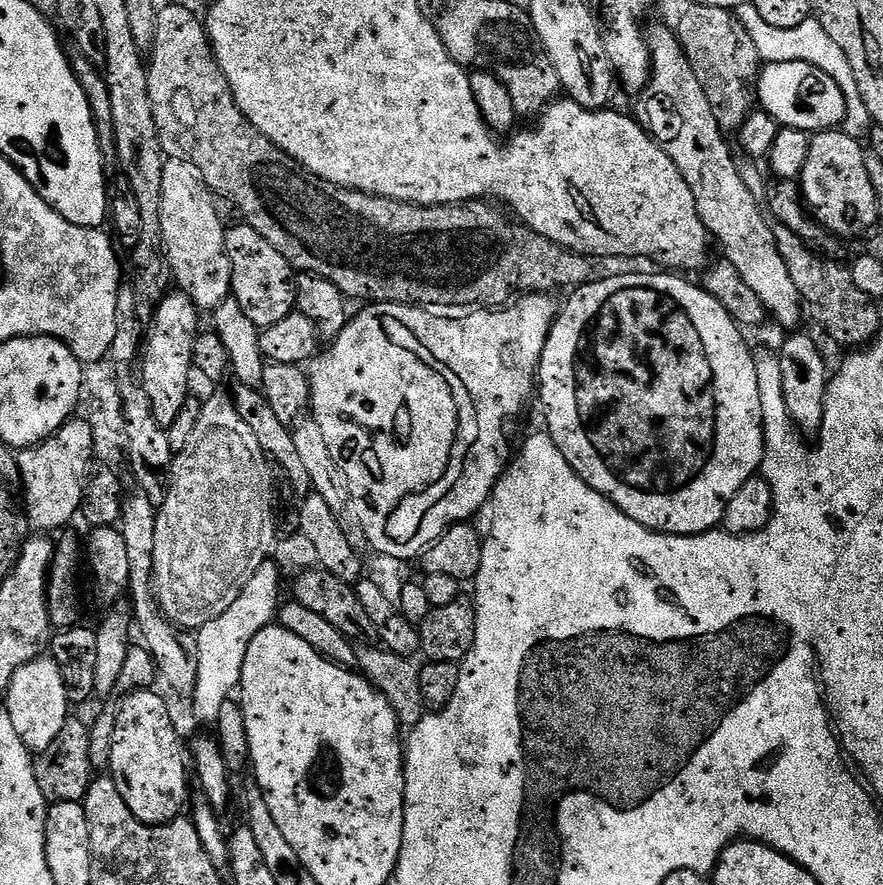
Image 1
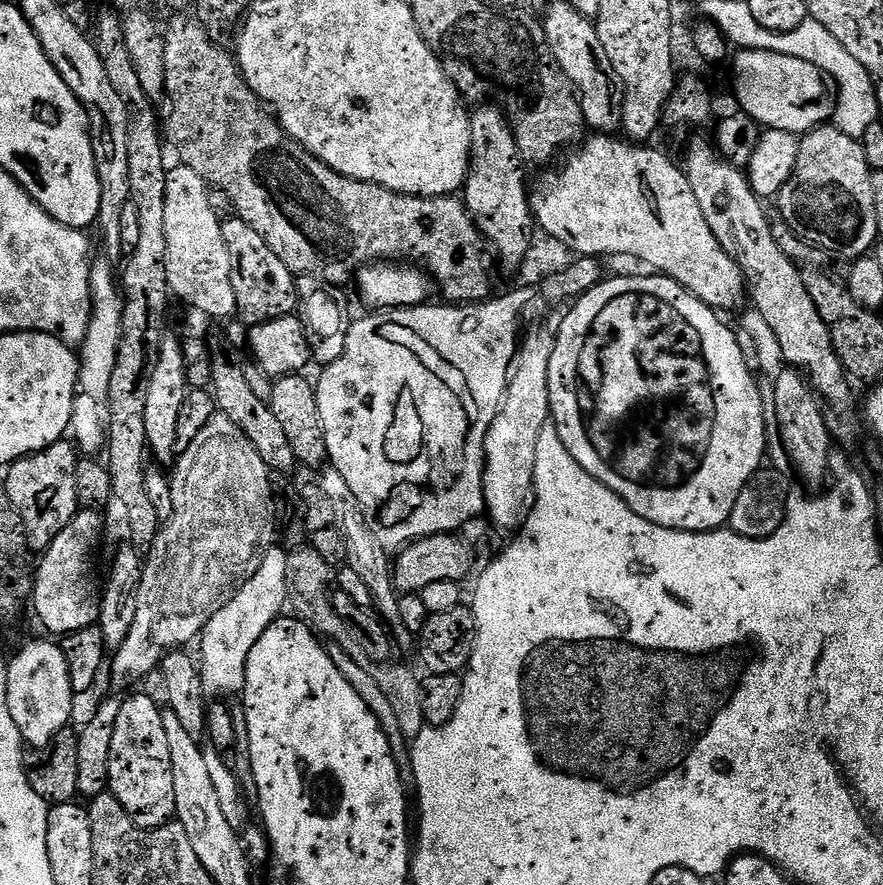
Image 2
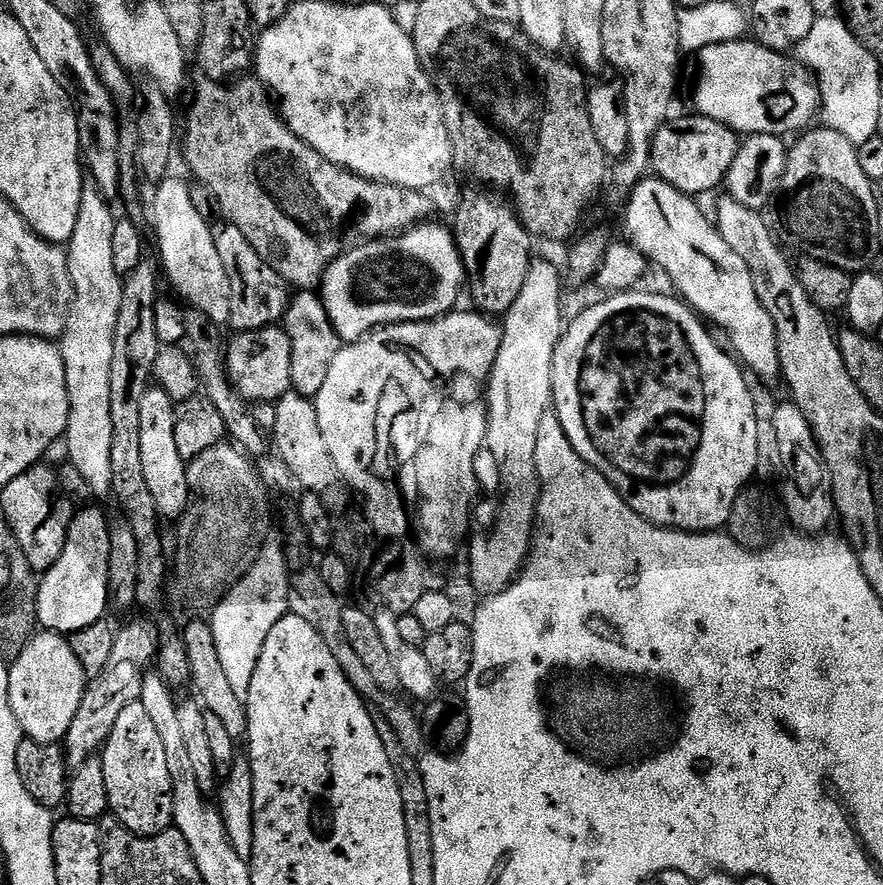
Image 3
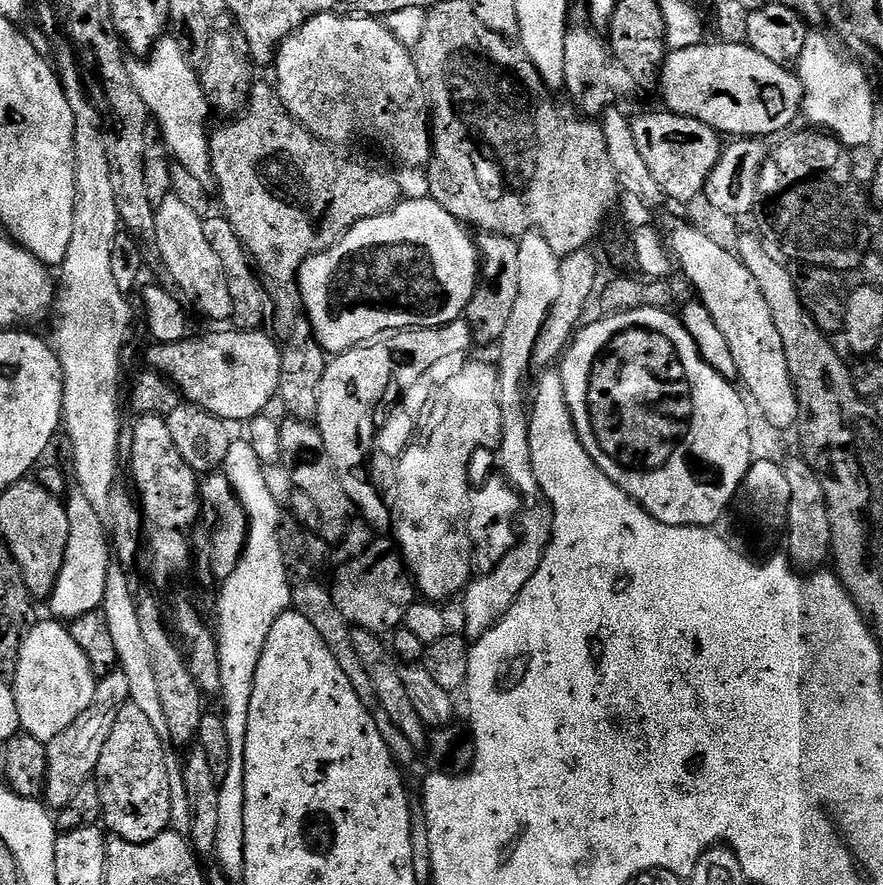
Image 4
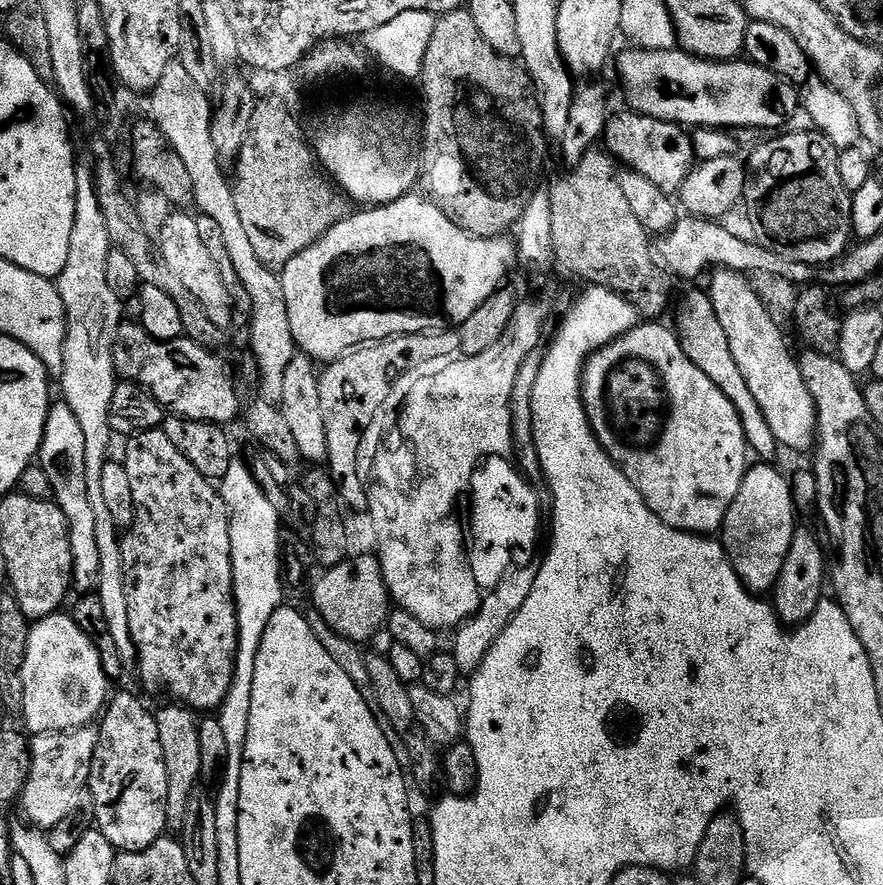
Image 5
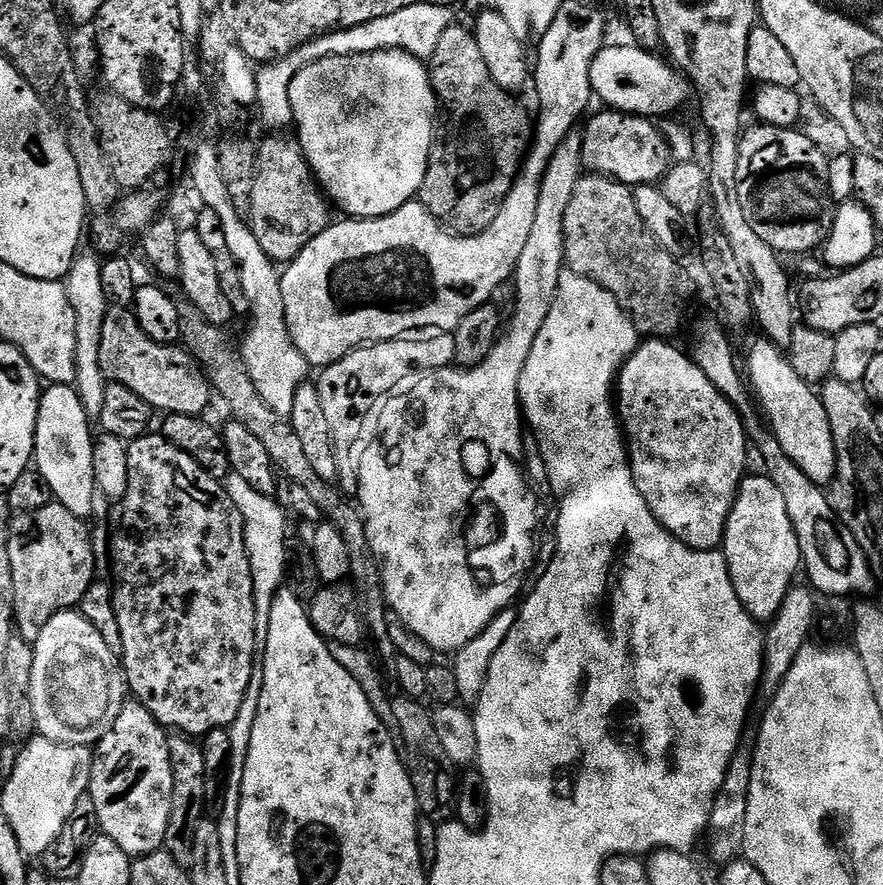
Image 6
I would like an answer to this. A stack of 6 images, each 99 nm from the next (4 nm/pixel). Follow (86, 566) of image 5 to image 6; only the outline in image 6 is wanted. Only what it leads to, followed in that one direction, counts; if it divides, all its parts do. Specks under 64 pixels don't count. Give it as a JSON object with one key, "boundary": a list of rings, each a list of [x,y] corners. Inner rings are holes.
{"boundary":[[[53,384],[41,391],[34,468],[46,478],[55,503],[66,506],[70,514],[81,518],[88,518],[95,510],[98,496],[94,482],[94,435],[88,423],[89,414],[73,385]]]}

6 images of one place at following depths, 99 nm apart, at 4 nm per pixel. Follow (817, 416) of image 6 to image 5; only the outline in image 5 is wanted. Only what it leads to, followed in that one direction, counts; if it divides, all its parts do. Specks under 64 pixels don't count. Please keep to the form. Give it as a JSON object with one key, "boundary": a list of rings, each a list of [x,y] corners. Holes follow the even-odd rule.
{"boundary":[[[722,268],[713,271],[711,276],[706,291],[714,302],[714,314],[718,314],[722,330],[726,330],[734,362],[738,362],[750,394],[754,394],[758,406],[762,406],[762,414],[766,414],[766,423],[774,430],[777,445],[784,447],[785,444],[796,452],[807,448],[809,451],[816,442],[816,407],[810,390],[806,390],[797,357],[792,357],[775,318],[768,313],[763,298],[748,285],[749,277],[745,273]]]}

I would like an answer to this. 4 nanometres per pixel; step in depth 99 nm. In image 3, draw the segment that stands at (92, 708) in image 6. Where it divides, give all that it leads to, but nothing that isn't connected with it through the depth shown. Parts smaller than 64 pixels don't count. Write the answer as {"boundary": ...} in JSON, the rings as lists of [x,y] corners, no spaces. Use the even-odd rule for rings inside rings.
{"boundary":[[[47,630],[37,631],[31,642],[22,650],[22,654],[18,654],[18,658],[11,661],[8,677],[10,678],[10,706],[14,710],[14,718],[18,718],[20,723],[20,731],[25,737],[34,742],[42,742],[43,744],[60,744],[64,736],[70,730],[70,722],[74,722],[74,714],[78,714],[78,706],[84,697],[84,689],[86,687],[86,677],[82,666],[78,662],[78,658],[74,658],[74,650],[70,650],[67,639],[61,633],[49,632]]]}

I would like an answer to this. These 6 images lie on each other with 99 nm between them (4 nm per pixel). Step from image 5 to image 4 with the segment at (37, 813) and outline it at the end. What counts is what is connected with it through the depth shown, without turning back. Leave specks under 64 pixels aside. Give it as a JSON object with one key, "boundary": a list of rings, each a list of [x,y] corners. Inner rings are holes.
{"boundary":[[[113,670],[97,683],[96,693],[86,710],[62,730],[55,738],[47,741],[48,753],[46,754],[46,782],[44,783],[43,799],[47,807],[59,810],[78,794],[78,790],[95,773],[98,758],[102,754],[102,746],[110,736],[114,726],[116,712],[122,704],[129,703],[128,691],[130,685],[126,682],[126,674]]]}

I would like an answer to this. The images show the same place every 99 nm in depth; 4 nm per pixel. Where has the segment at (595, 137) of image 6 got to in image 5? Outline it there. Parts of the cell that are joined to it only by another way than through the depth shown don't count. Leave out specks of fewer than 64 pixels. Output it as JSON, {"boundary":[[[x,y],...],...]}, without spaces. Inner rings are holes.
{"boundary":[[[631,110],[611,115],[605,124],[604,143],[609,155],[631,171],[650,178],[654,186],[668,195],[679,193],[686,177],[691,172],[696,157],[694,146],[681,125],[650,118]]]}

